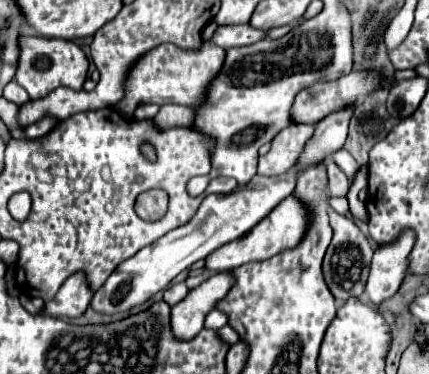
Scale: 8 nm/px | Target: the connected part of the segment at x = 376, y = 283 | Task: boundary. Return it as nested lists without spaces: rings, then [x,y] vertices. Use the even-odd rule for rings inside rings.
[[[405,230],[393,244],[379,246],[371,260],[369,278],[365,284],[365,296],[373,306],[391,298],[407,274],[407,256],[413,248],[413,232]]]

